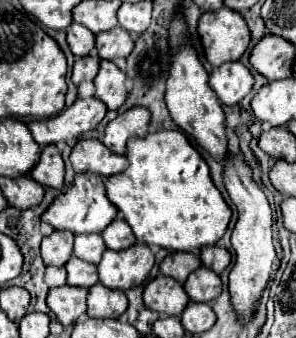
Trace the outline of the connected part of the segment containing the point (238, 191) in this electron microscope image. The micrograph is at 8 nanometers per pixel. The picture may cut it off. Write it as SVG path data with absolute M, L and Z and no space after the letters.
M228 156L228 164L224 166L224 184L226 190L238 210L236 228L232 232L232 246L236 250L236 262L228 276L228 292L232 300L232 310L236 312L238 320L252 320L262 292L270 280L272 268L274 268L274 244L272 244L272 208L264 196L264 192L254 184L250 168L244 164L244 160L238 160L236 156Z

